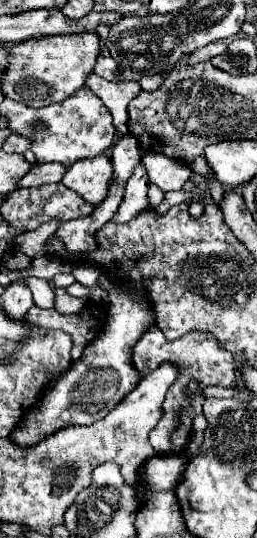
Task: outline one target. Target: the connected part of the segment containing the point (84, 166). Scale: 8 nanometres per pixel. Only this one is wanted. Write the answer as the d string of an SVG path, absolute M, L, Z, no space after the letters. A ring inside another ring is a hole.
M108 155L80 159L68 167L62 183L76 191L90 205L100 205L108 195L108 181L112 177L112 161Z

